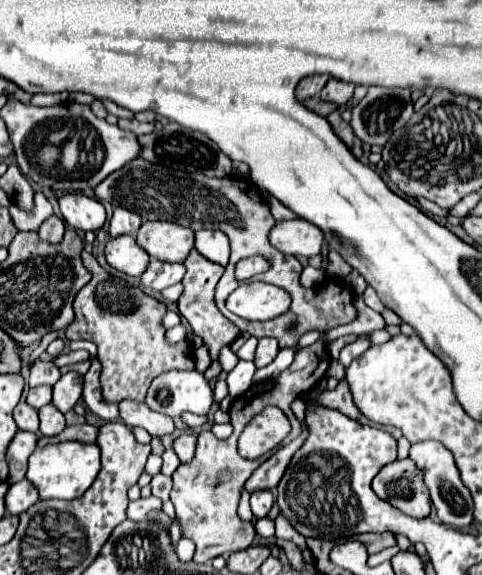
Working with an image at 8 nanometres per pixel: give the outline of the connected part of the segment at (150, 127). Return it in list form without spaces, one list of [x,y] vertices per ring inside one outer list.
[[[120,119],[118,127],[120,129],[128,129],[132,133],[136,133],[136,135],[146,135],[146,133],[154,131],[154,123],[140,123],[136,119]]]

